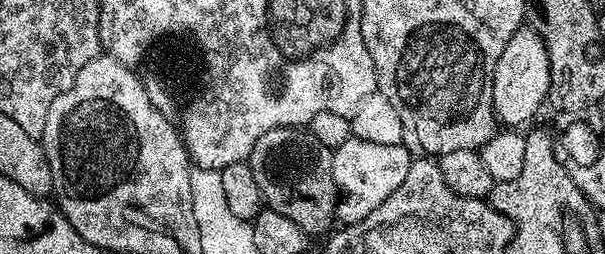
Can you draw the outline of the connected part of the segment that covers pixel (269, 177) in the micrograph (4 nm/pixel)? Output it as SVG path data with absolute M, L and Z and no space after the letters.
M284 126L263 132L263 136L255 140L255 148L251 148L247 163L268 209L299 224L307 236L324 235L330 229L328 226L334 225L339 191L333 175L333 151L319 144L308 129Z

